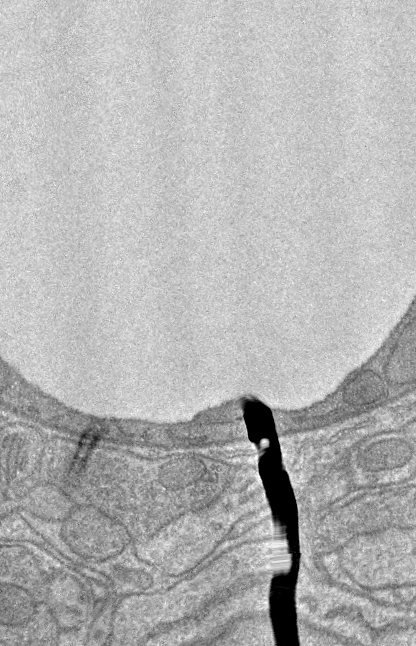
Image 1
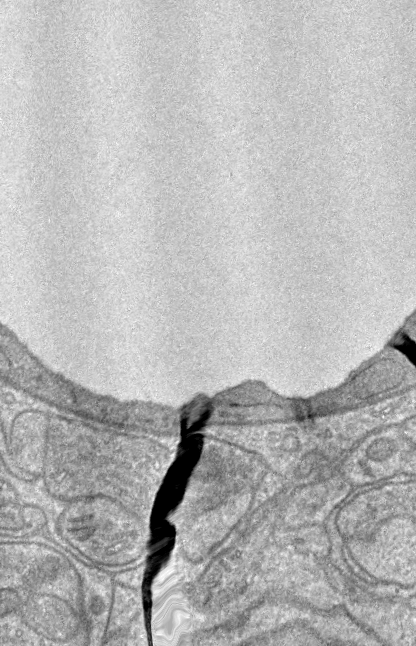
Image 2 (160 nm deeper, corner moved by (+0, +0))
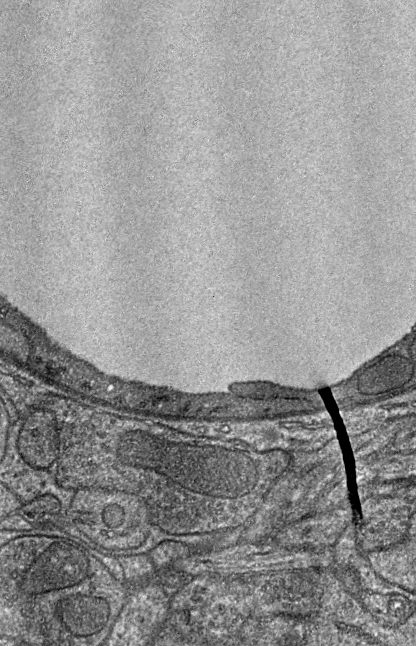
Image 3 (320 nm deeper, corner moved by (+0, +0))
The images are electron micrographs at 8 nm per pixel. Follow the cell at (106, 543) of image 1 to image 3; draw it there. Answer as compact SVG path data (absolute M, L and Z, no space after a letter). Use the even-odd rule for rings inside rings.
M98 488L77 490L65 518L92 541L107 549L131 549L140 546L151 525L150 514L142 498L122 491Z

